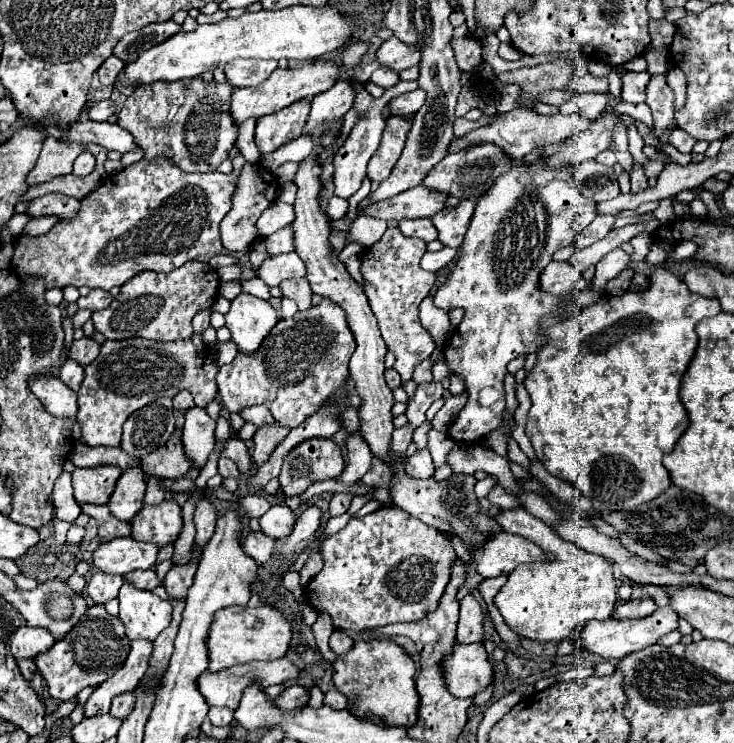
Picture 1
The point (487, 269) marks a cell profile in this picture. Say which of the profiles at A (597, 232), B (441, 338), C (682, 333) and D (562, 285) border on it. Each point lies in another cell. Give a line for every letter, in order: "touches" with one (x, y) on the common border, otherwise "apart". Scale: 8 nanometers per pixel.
A: touches (584, 228)
B: touches (438, 306)
C: touches (538, 325)
D: touches (540, 285)

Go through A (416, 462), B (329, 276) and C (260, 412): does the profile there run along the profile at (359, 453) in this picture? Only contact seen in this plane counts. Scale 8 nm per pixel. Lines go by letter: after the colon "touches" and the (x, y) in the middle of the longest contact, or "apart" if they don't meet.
A: apart
B: touches (366, 442)
C: apart

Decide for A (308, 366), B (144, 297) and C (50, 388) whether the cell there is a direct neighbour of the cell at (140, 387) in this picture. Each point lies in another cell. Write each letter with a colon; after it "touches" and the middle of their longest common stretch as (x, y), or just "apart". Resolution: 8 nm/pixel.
A: touches (216, 383)
B: touches (148, 339)
C: touches (77, 405)

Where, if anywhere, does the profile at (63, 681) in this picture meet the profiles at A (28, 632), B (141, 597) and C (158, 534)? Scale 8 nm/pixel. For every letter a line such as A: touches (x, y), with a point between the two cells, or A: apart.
A: touches (45, 650)
B: touches (125, 627)
C: apart

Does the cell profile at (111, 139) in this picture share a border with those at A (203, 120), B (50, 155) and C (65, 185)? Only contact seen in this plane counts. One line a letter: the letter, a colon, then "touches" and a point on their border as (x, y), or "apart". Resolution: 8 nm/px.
A: touches (128, 132)
B: touches (72, 142)
C: touches (97, 144)

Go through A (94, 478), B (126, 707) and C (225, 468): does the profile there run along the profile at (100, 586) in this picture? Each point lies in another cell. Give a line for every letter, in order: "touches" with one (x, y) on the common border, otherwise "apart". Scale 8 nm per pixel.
A: apart
B: apart
C: apart

